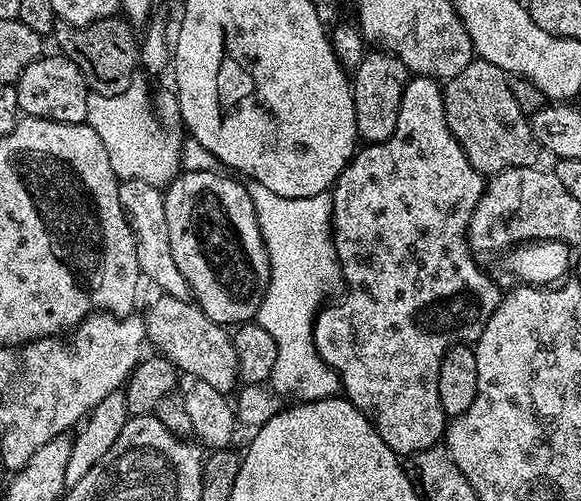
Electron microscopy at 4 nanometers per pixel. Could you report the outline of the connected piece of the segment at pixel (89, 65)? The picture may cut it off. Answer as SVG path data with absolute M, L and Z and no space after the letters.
M111 16L99 19L98 22L84 28L84 35L90 37L86 43L75 42L75 35L79 29L70 23L56 22L53 26L51 39L57 43L56 47L68 59L73 60L82 71L83 79L88 88L96 95L115 96L134 82L133 73L137 70L138 62L138 40L133 35L134 28L127 20Z

